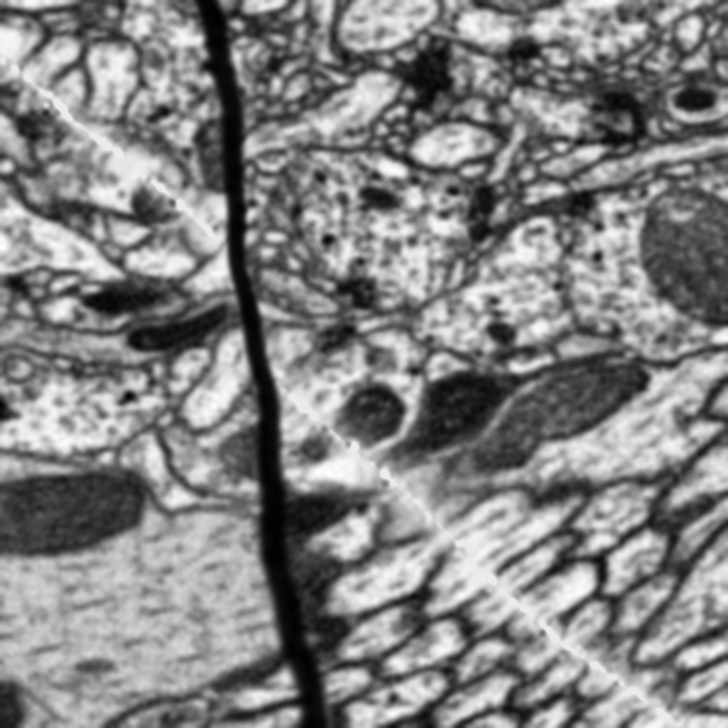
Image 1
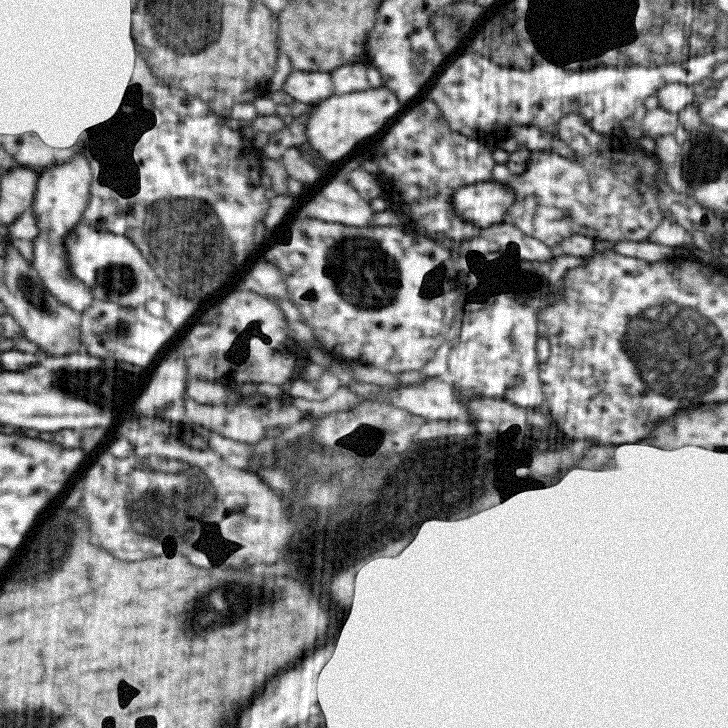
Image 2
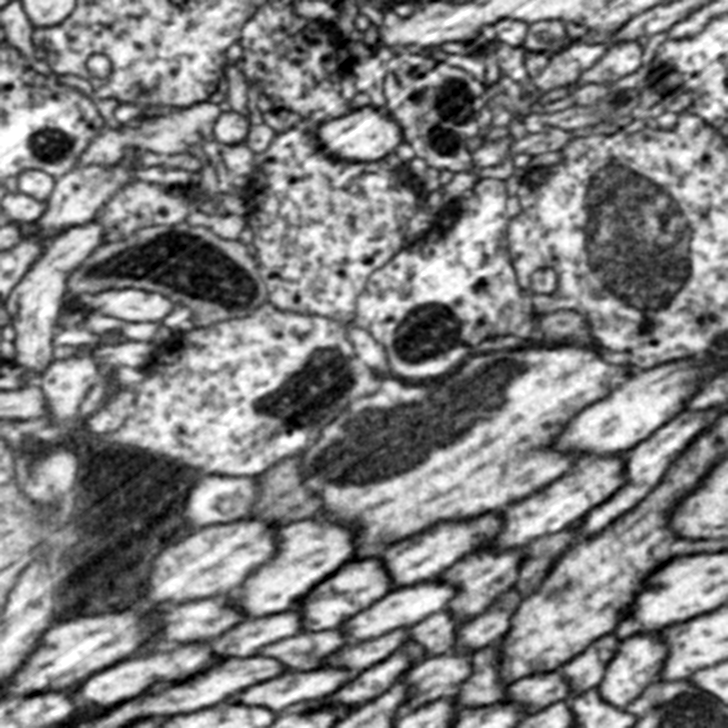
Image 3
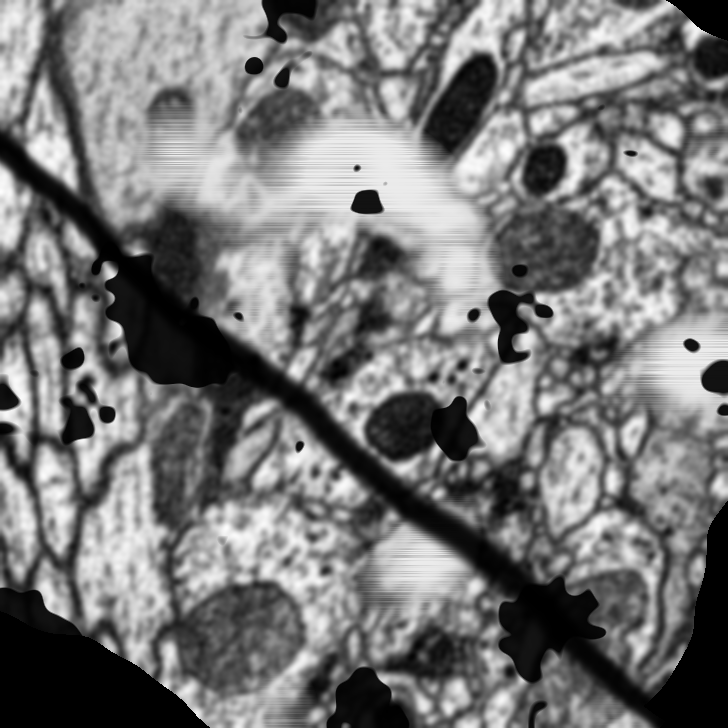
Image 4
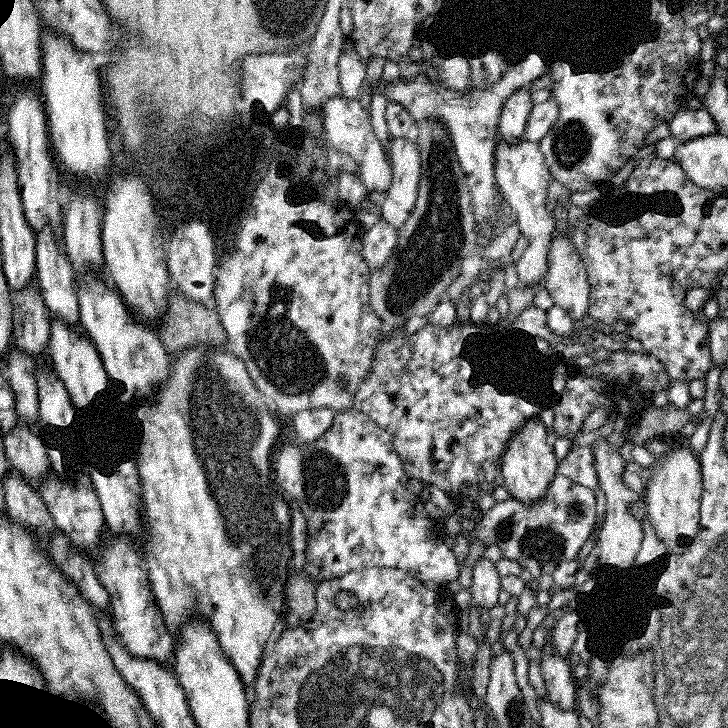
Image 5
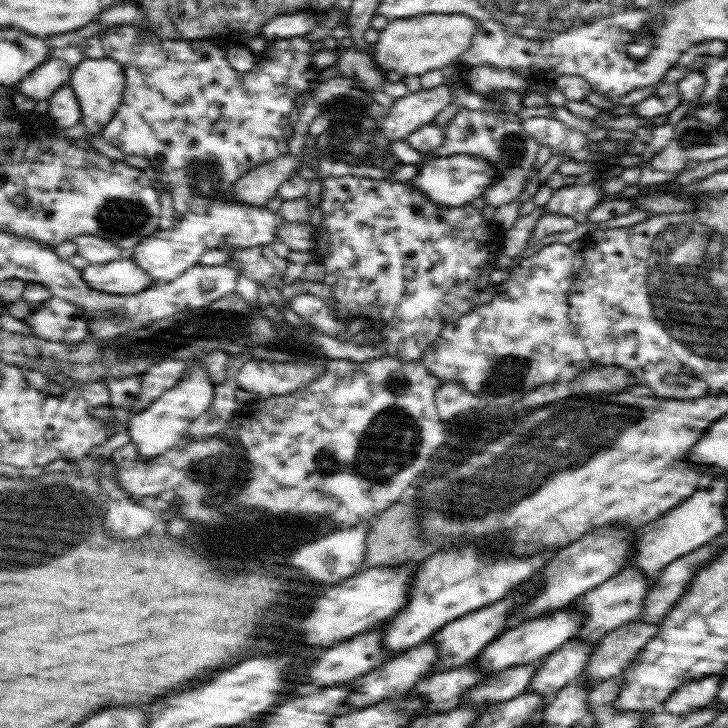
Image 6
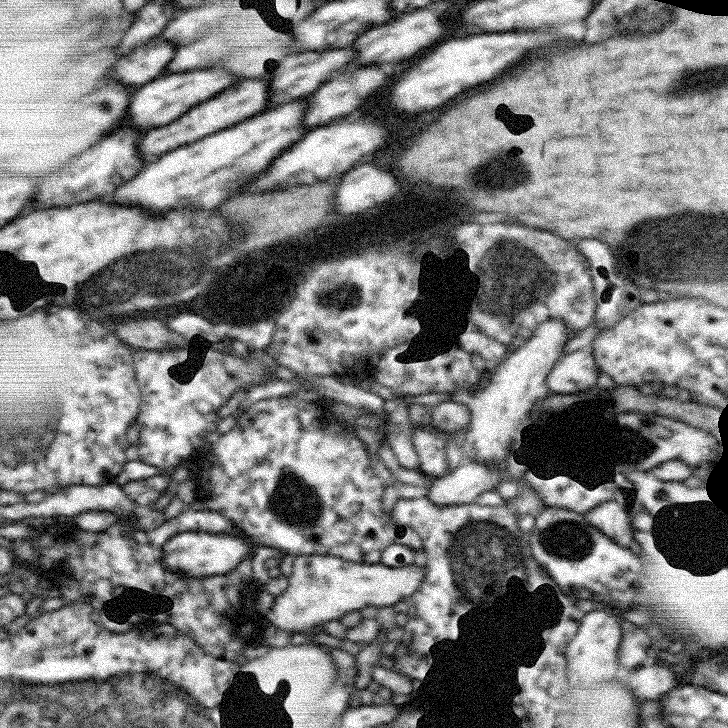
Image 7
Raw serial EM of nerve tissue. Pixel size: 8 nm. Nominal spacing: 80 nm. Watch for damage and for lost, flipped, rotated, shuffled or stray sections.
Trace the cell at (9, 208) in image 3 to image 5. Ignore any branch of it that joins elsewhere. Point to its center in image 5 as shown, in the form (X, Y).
(511, 126)

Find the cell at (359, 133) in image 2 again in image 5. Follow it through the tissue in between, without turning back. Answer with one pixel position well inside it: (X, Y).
(673, 488)

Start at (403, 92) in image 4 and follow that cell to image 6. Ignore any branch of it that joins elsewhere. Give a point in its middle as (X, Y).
(159, 377)

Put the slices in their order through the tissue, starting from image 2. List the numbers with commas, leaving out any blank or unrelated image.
2, 4, 7, 1, 6, 5, 3

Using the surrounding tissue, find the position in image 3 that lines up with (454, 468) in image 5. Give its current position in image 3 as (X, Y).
(395, 203)

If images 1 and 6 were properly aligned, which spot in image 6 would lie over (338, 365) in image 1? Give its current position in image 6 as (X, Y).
(358, 392)

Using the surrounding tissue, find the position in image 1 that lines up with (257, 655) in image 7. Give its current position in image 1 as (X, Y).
(405, 45)

